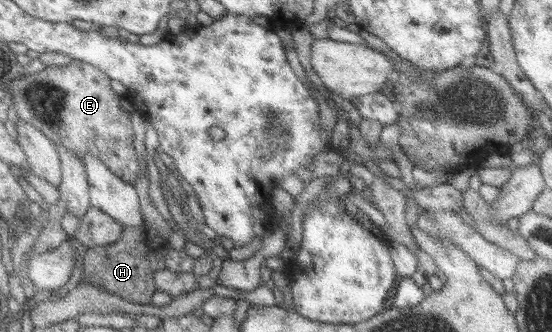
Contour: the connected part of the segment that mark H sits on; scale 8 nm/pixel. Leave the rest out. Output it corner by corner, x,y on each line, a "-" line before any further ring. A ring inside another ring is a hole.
142,221
138,228
122,228
122,233
114,243
98,245
84,251
81,279
108,294
118,296
124,302
150,304
150,298
156,293
152,269
156,265
158,269
165,269
162,256
170,249
167,238
158,236
156,231

